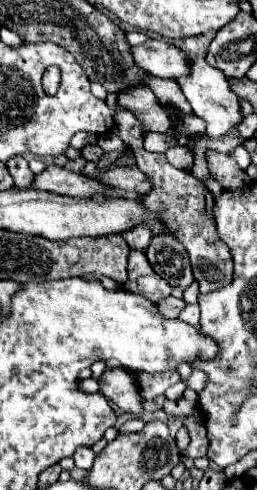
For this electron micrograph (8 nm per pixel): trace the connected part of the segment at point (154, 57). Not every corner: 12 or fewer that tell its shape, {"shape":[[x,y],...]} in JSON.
{"shape":[[150,38],[132,46],[138,68],[158,78],[190,70],[186,54]]}

